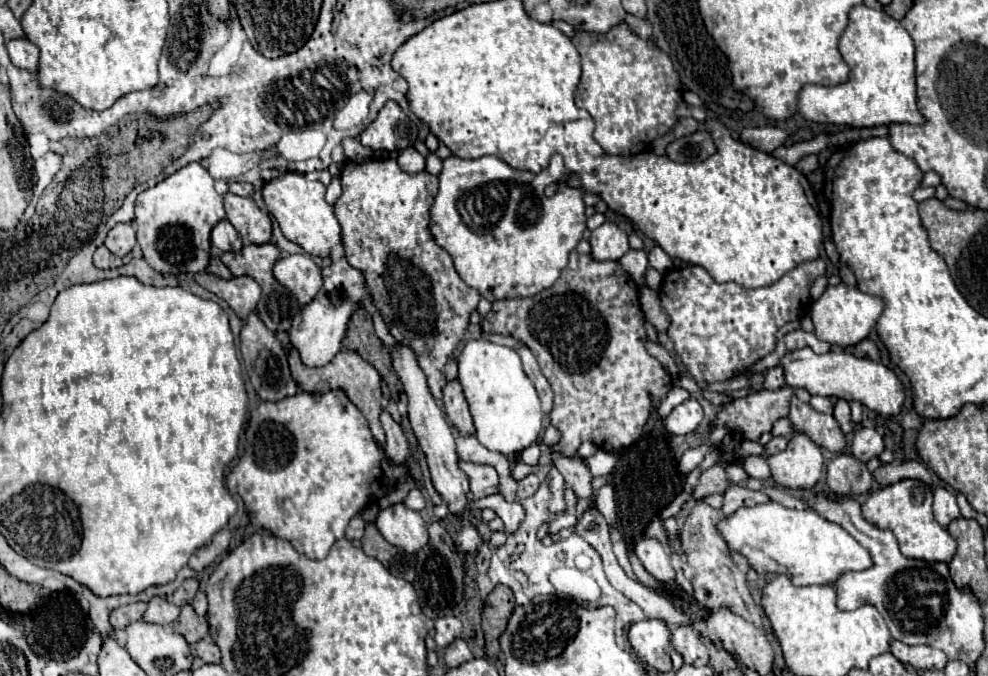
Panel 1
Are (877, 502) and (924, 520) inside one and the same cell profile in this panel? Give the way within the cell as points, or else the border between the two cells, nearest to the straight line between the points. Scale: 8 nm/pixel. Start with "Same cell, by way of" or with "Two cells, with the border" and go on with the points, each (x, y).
Same cell, by way of (903, 518), (925, 516)

